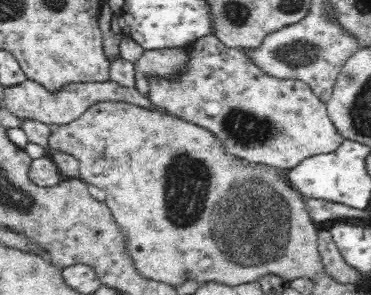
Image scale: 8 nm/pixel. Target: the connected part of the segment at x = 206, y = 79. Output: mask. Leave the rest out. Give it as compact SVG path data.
M216 35L200 37L194 45L182 47L188 54L182 72L176 72L175 79L150 77L147 96L152 104L178 115L182 119L202 125L219 136L224 142L227 154L234 154L251 163L268 165L287 173L302 163L302 160L320 154L332 153L344 142L342 133L336 129L327 113L327 103L312 91L306 81L278 79L260 69L247 50L229 48Z

